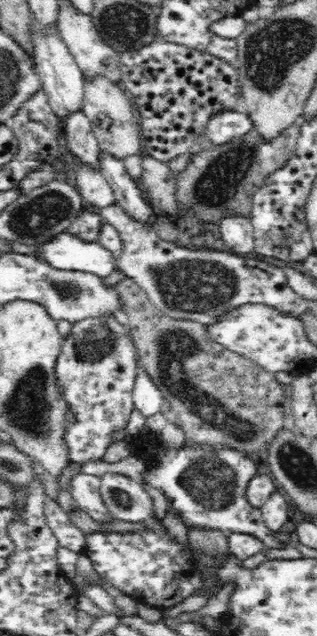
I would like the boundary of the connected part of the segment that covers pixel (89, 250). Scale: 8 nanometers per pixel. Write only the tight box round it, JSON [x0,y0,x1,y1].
[40,232,117,276]

